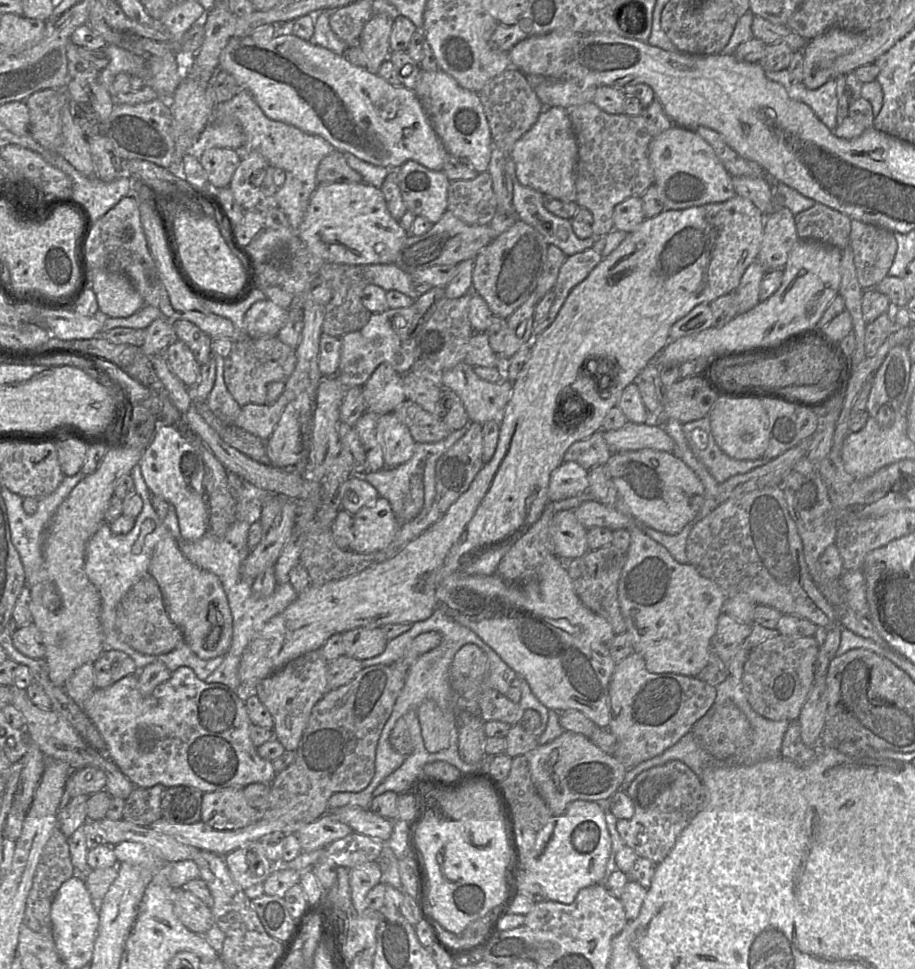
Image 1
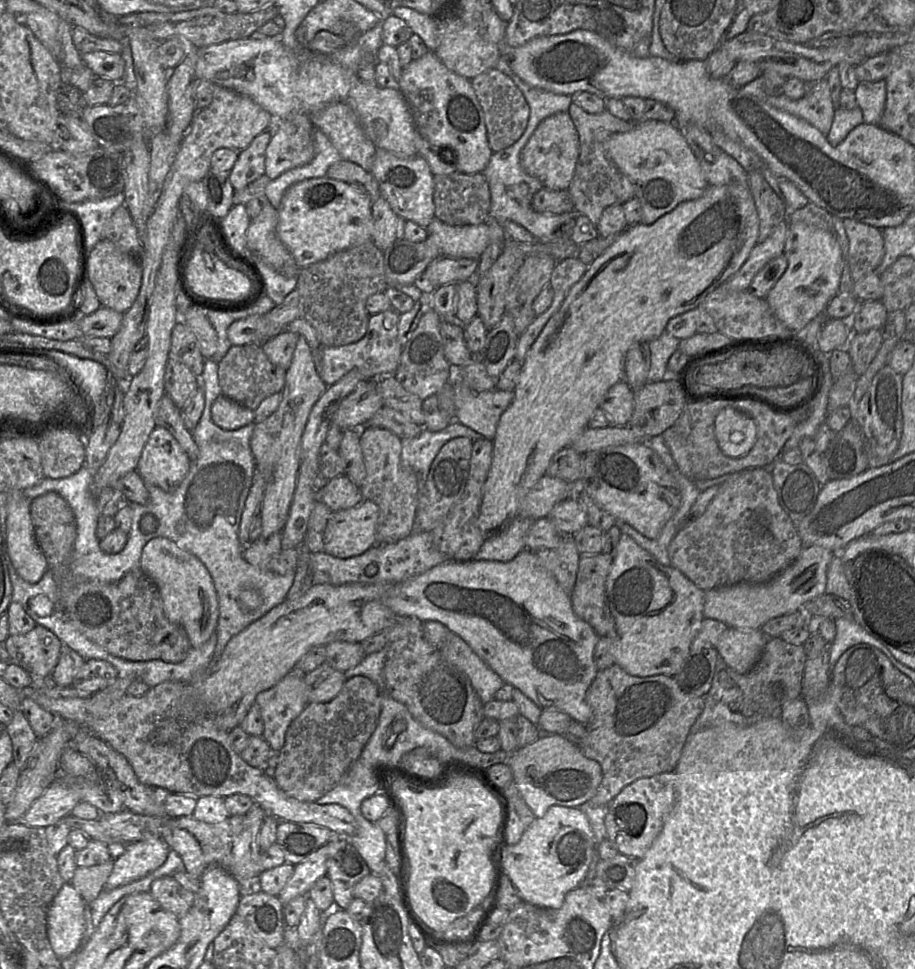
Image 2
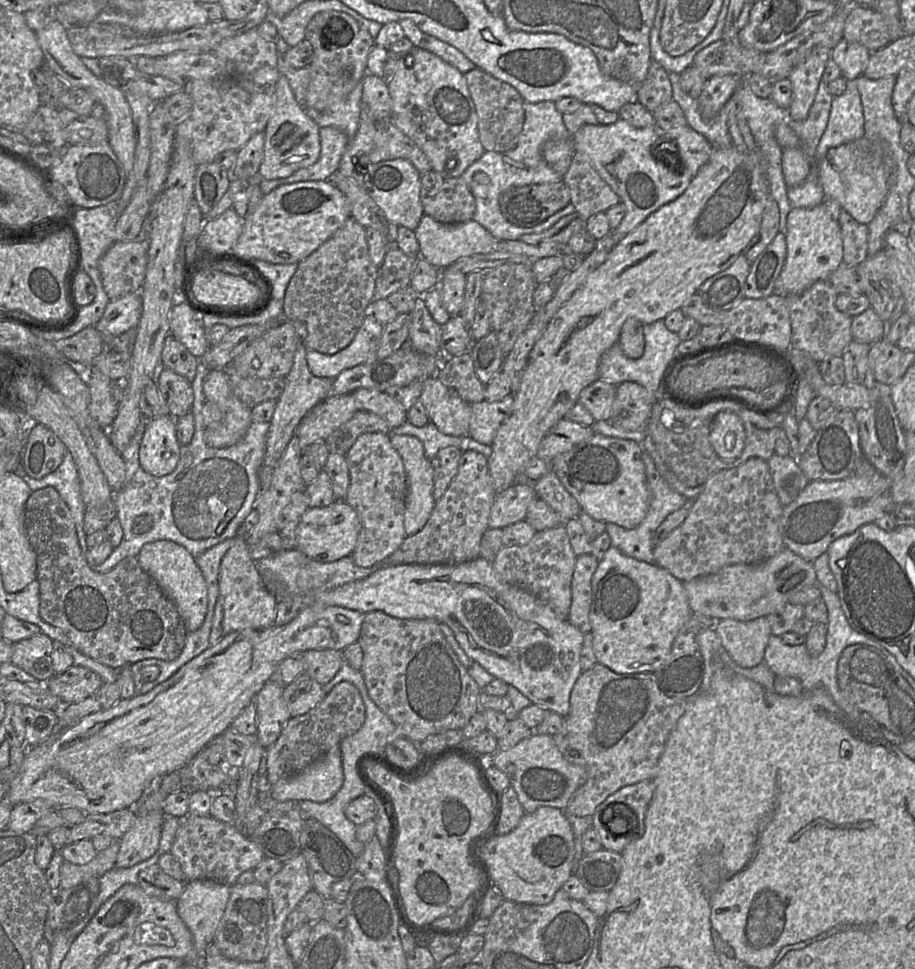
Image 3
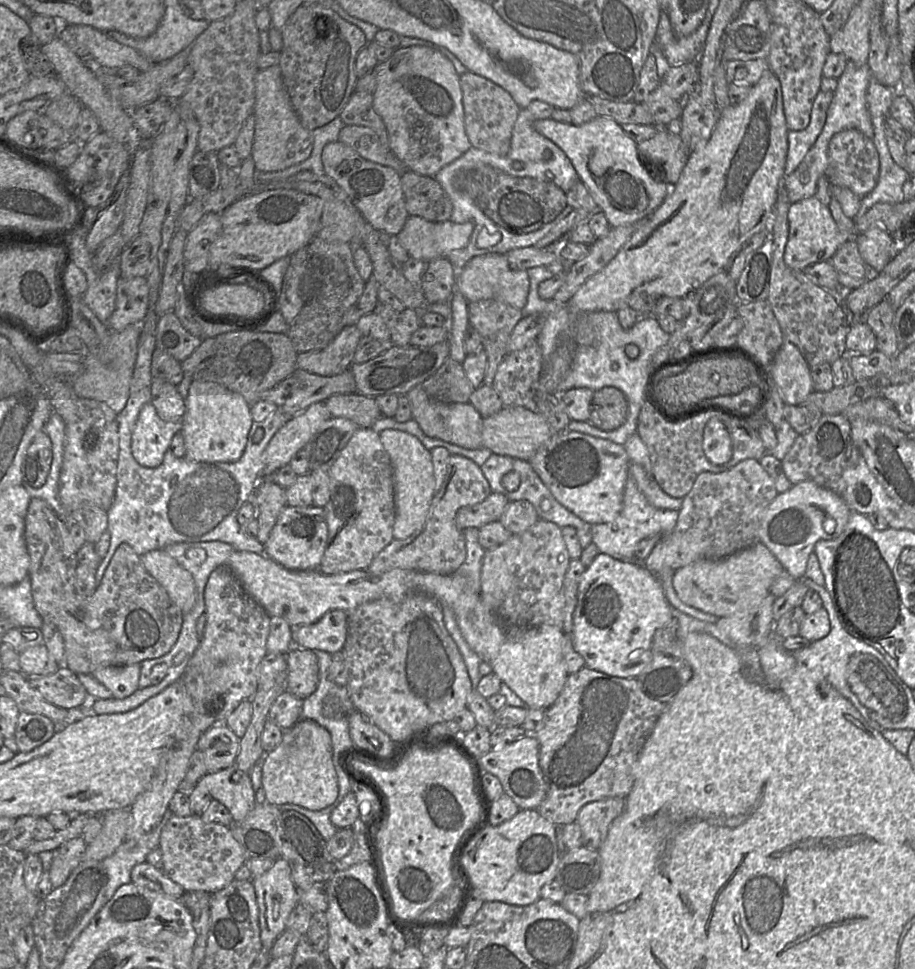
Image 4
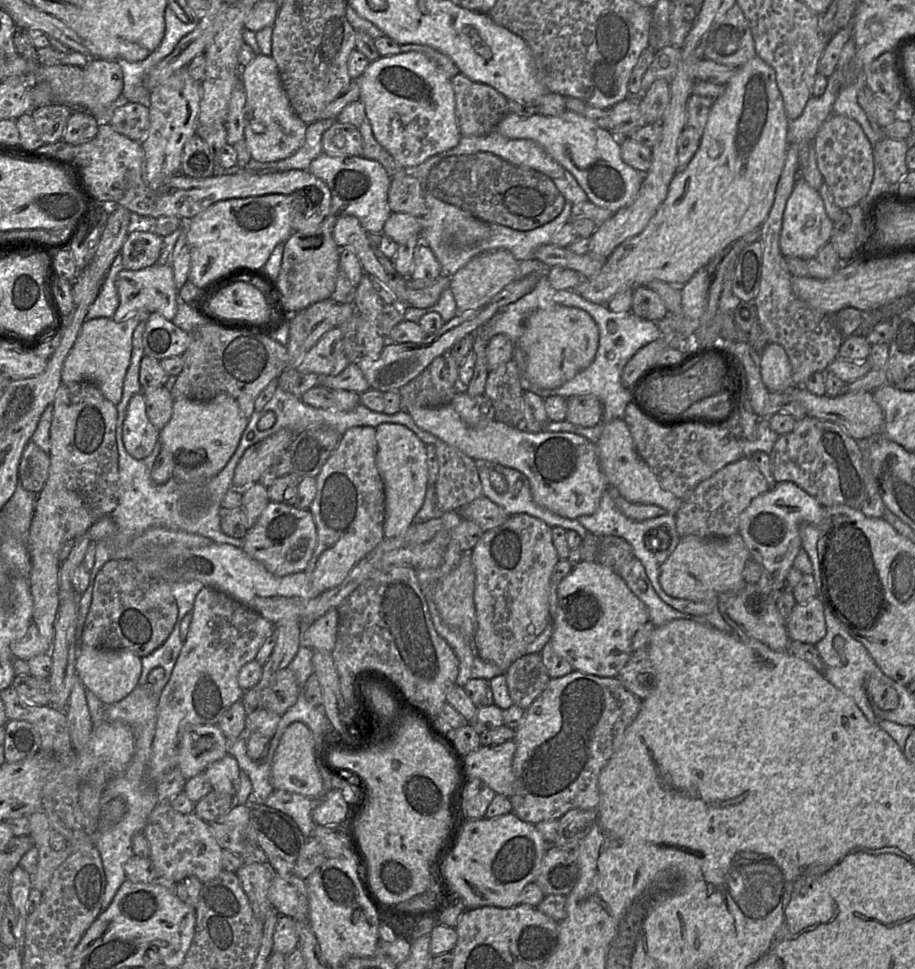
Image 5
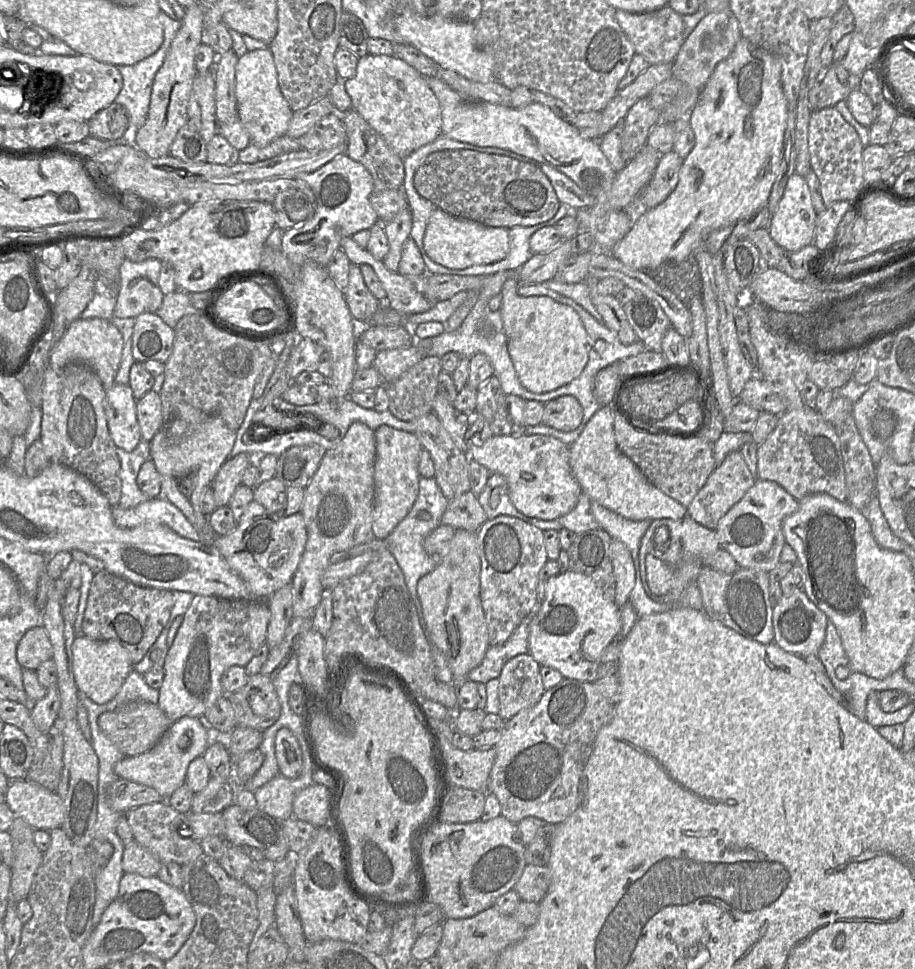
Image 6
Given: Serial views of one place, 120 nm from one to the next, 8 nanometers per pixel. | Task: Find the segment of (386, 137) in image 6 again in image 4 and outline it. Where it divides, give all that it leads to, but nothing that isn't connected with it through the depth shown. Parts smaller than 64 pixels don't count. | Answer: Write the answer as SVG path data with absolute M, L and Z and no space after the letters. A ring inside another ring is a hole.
M426 46L398 48L386 61L379 62L373 71L376 76L373 109L384 122L390 150L408 171L434 177L472 147L464 127L461 75L441 52Z

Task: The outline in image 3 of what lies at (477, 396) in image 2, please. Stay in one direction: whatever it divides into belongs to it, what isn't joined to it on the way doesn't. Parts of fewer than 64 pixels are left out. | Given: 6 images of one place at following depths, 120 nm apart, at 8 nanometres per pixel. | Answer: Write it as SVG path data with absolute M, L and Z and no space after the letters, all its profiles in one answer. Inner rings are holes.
M514 395L501 401L481 401L471 404L469 435L477 442L491 445L503 421L511 414Z

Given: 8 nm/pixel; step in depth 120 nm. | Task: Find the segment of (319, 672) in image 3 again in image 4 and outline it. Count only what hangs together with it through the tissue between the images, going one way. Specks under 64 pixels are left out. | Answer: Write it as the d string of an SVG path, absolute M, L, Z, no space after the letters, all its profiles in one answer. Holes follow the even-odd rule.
M294 646L287 653L285 690L300 699L306 699L319 683L319 664L311 650Z

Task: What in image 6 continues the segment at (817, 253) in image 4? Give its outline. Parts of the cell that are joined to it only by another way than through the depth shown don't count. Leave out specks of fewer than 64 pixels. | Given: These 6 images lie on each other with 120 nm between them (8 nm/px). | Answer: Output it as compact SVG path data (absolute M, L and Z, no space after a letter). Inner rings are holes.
M798 173L788 179L784 194L768 229L772 240L787 252L795 252L813 243L817 212L807 182Z

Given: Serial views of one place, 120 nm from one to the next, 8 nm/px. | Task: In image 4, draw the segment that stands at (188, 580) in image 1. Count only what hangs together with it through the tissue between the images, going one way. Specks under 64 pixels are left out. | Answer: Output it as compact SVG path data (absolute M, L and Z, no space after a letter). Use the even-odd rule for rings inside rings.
M154 549L140 556L145 569L166 590L182 614L189 612L196 600L192 574L163 549Z

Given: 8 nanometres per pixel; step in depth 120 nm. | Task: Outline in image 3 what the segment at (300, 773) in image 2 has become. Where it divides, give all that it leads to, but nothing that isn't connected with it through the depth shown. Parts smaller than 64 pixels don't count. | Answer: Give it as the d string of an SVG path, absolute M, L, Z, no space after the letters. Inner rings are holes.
M342 681L332 688L325 699L307 713L288 720L278 740L266 750L267 777L270 784L291 778L321 758L340 742L356 733L366 719L366 707L359 690Z

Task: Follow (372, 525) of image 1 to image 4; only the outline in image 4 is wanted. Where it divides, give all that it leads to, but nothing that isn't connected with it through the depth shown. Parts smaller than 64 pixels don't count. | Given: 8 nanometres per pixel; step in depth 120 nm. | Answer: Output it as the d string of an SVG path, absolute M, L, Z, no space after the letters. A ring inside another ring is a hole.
M287 505L279 514L263 546L266 556L289 570L317 570L327 544L328 526L323 507Z

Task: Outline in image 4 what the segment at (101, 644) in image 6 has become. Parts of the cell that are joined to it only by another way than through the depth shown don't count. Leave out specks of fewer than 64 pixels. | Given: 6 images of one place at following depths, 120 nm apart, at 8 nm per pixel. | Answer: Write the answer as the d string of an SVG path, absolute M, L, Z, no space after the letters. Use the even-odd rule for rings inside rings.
M140 663L108 666L91 673L116 699L132 695L138 689Z

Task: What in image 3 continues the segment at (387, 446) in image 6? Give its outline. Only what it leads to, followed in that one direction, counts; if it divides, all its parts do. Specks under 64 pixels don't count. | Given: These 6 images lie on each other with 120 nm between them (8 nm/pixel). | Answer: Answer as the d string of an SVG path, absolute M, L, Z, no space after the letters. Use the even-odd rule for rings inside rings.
M390 435L392 446L402 458L407 477L404 528L407 536L419 532L435 506L433 468L422 442L410 435Z

